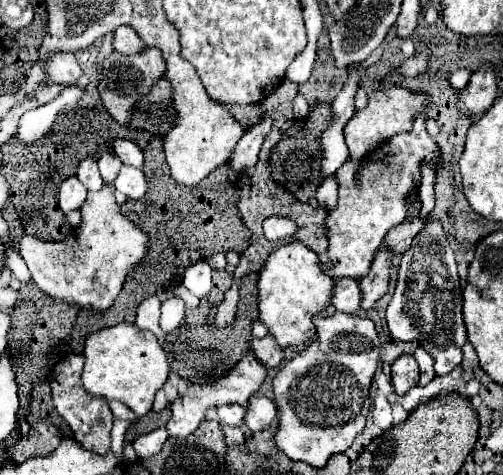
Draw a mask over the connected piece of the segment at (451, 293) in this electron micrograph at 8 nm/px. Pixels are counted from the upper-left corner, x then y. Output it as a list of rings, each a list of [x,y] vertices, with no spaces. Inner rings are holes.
[[[428,216],[424,228],[412,240],[412,246],[400,254],[398,282],[392,302],[386,310],[388,330],[396,340],[416,340],[424,338],[432,326],[444,330],[442,348],[430,348],[434,356],[434,370],[438,376],[450,374],[462,364],[462,346],[466,344],[466,326],[462,318],[462,286],[456,270],[456,258],[448,244],[448,236],[442,222]],[[442,316],[442,318],[440,318]]]

